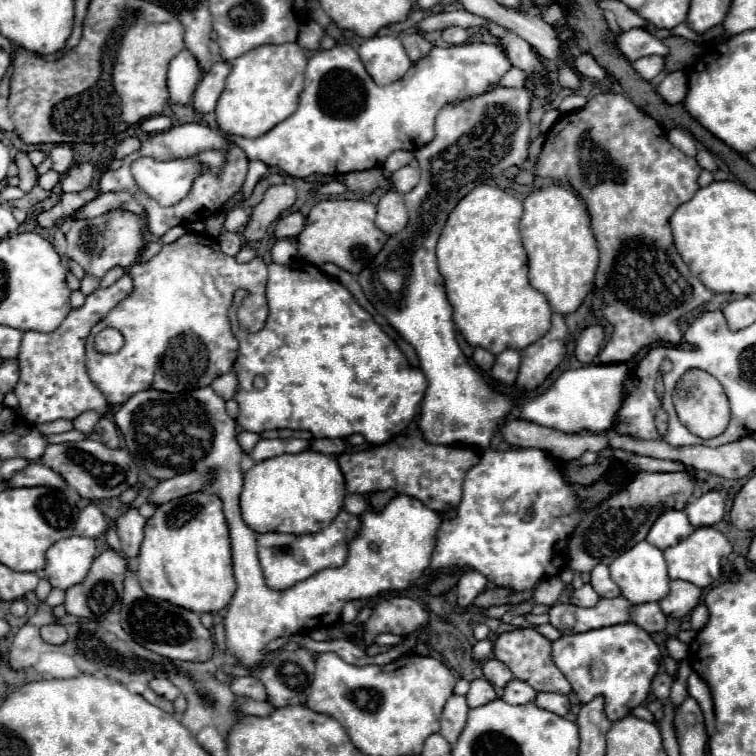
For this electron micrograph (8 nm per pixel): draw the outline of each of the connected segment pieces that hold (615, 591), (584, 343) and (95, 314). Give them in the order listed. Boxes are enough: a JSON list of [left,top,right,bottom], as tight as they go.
[[590,565,620,597],[576,327,604,365],[16,273,132,427]]

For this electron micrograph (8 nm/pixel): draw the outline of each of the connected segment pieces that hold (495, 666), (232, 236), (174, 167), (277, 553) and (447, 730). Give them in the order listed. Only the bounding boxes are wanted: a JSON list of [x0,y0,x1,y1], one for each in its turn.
[[482,659,514,687],[218,233,242,255],[132,151,224,205],[258,511,360,591],[440,695,468,745]]

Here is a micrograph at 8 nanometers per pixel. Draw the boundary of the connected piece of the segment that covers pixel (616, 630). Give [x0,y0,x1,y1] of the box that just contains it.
[552,623,660,721]

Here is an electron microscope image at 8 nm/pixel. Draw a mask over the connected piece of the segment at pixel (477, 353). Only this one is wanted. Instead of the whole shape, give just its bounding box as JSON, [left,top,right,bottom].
[472,347,494,371]

